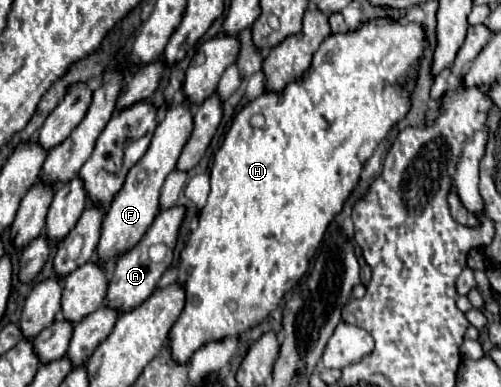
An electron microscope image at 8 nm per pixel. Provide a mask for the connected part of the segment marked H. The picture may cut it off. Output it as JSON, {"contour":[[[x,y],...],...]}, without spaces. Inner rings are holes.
{"contour":[[[369,21],[361,27],[361,31],[329,35],[321,43],[321,47],[317,49],[311,67],[307,69],[307,73],[301,79],[289,83],[281,93],[263,93],[261,97],[257,97],[253,103],[247,103],[237,113],[229,133],[225,135],[223,145],[219,147],[219,151],[215,153],[215,159],[213,159],[211,191],[207,197],[207,205],[199,213],[197,229],[189,233],[185,247],[181,249],[181,263],[179,263],[177,281],[181,281],[179,285],[185,289],[185,307],[183,307],[179,319],[175,321],[175,325],[171,327],[169,341],[167,341],[167,345],[171,347],[171,359],[175,363],[179,363],[179,365],[187,363],[197,349],[201,349],[203,345],[207,345],[211,341],[221,341],[227,337],[241,337],[249,329],[257,327],[279,305],[283,295],[289,289],[293,289],[297,285],[297,281],[305,275],[305,271],[309,269],[309,261],[313,259],[317,247],[321,245],[321,239],[323,239],[329,223],[343,209],[345,199],[355,189],[359,175],[361,175],[361,163],[375,153],[377,145],[387,137],[389,129],[397,121],[401,121],[405,117],[405,113],[409,111],[409,93],[415,85],[417,65],[419,65],[419,57],[423,53],[423,47],[425,47],[425,33],[423,33],[421,25],[417,25],[417,23],[399,25],[397,21],[391,21],[391,23],[385,23],[379,27],[373,21]],[[257,115],[263,117],[263,125],[259,125],[259,127],[255,127],[255,123],[253,123],[253,119]]]}

